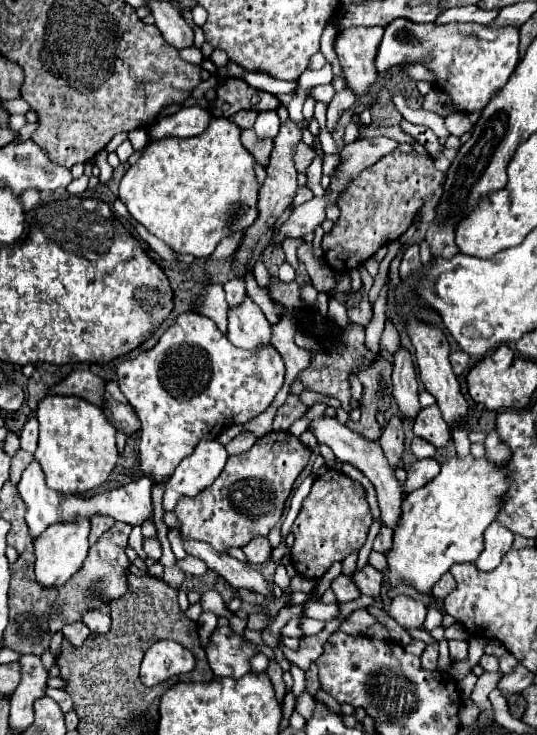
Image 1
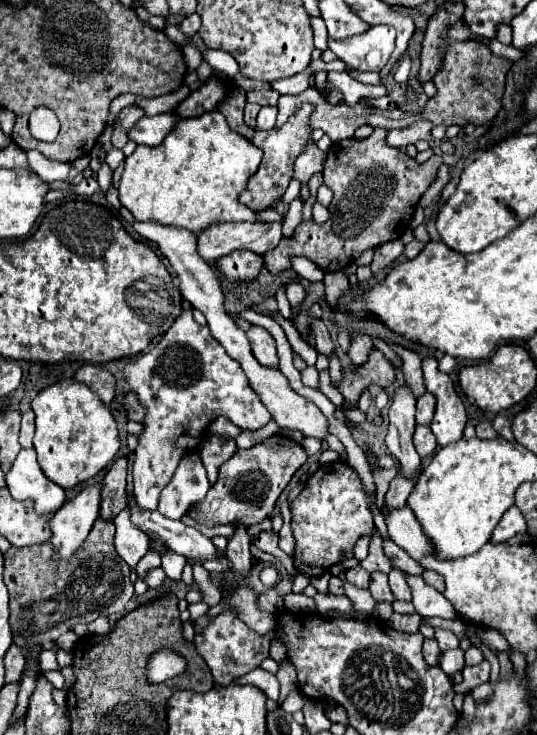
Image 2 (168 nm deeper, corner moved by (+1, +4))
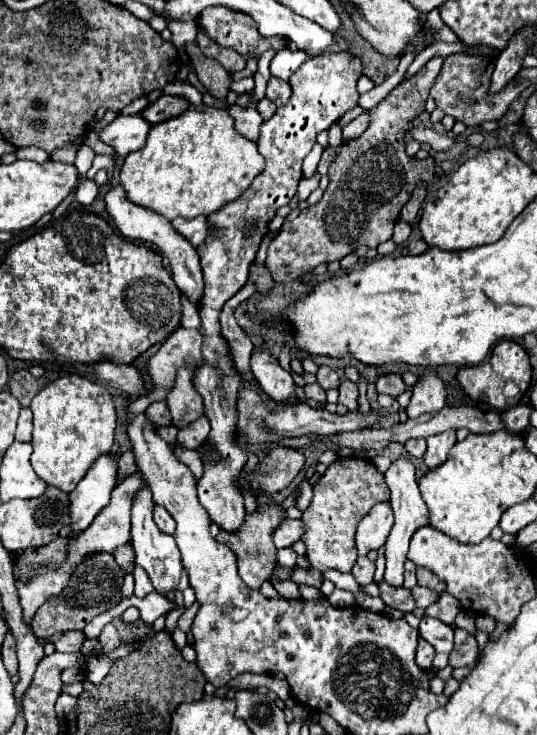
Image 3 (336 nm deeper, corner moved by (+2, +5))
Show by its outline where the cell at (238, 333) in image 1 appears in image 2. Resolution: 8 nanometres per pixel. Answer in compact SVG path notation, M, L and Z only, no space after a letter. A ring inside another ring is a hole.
M252 325L252 327L246 331L246 337L250 339L254 357L256 357L262 365L266 365L266 367L278 367L278 357L276 357L274 339L272 339L272 335L270 335L264 327Z

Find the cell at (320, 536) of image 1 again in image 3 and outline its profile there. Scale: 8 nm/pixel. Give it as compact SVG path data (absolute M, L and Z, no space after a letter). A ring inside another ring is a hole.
M337 458L321 480L313 486L313 500L307 510L303 510L303 524L305 534L303 542L307 546L307 558L311 566L325 572L325 570L339 570L351 572L357 560L357 548L353 544L353 534L359 520L377 504L389 500L389 488L383 480L383 474L375 468L371 460L365 458Z

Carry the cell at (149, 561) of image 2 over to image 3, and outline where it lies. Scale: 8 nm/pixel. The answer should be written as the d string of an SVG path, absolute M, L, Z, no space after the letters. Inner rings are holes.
M135 566L133 578L135 578L135 592L133 594L137 598L145 598L149 592L153 592L153 586L149 584L149 578L147 578L145 570L139 570L139 566Z

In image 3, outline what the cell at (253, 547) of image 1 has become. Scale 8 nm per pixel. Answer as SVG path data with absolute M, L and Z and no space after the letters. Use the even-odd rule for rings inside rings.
M285 520L273 534L273 542L277 548L289 548L293 546L297 540L301 540L305 532L305 526L301 520Z

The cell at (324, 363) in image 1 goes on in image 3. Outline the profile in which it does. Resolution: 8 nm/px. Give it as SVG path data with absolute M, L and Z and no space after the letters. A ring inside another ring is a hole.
M387 374L387 376L381 376L381 378L377 380L377 392L379 392L379 394L389 394L389 396L397 398L397 396L403 394L405 390L407 390L407 386L405 386L403 378L397 376L397 374Z

